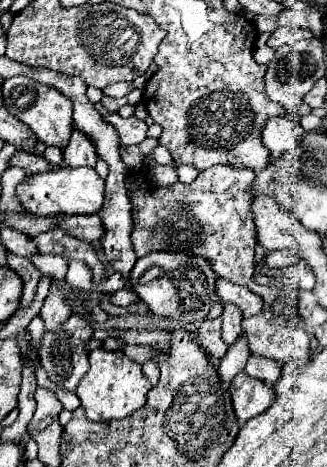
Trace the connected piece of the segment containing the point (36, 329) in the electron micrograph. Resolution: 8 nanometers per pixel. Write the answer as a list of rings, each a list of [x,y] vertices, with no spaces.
[[[37,315],[37,317],[33,317],[33,321],[29,323],[29,333],[31,333],[31,337],[33,337],[33,345],[39,349],[41,347],[41,339],[43,339],[43,333],[45,333],[45,327],[43,327],[43,319],[41,319],[41,315]]]

